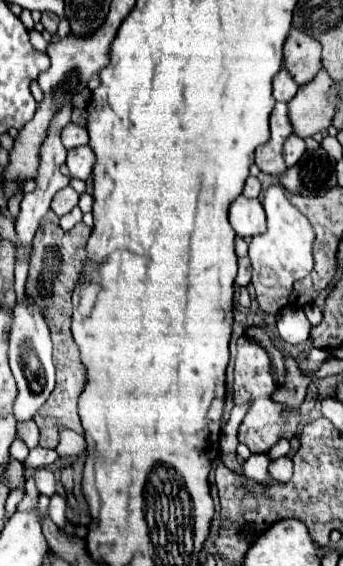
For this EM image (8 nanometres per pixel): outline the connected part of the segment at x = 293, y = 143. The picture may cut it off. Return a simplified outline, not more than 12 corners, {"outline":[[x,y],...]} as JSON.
{"outline":[[297,135],[283,145],[285,165],[295,165],[305,153],[305,141]]}

